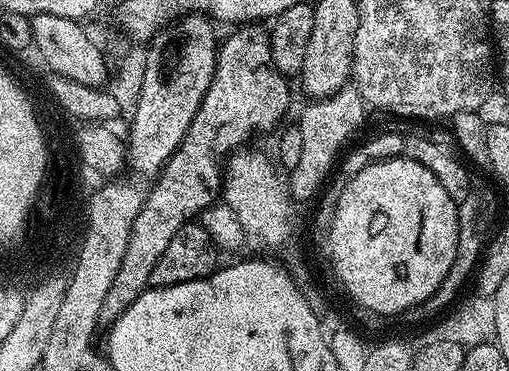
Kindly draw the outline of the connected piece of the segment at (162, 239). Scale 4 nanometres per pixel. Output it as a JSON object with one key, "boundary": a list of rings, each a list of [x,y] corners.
{"boundary":[[[238,26],[233,29],[234,32],[227,40],[223,39],[218,46],[218,61],[214,67],[212,74],[212,82],[208,86],[208,90],[204,94],[204,102],[200,102],[200,110],[196,110],[196,118],[192,118],[192,126],[188,126],[188,130],[184,134],[184,138],[180,142],[180,146],[168,158],[168,162],[162,165],[162,171],[159,172],[157,180],[153,181],[148,198],[144,202],[144,206],[140,206],[140,214],[136,214],[136,222],[132,222],[132,230],[128,234],[128,248],[124,250],[124,258],[120,262],[120,272],[116,274],[116,282],[112,282],[112,290],[108,290],[108,298],[104,298],[104,306],[102,307],[102,320],[113,322],[117,320],[118,315],[128,306],[132,306],[132,302],[136,302],[136,298],[140,298],[140,294],[150,287],[150,279],[152,278],[152,270],[156,266],[160,254],[164,254],[164,250],[168,247],[168,242],[172,242],[172,238],[176,235],[176,230],[180,230],[180,226],[191,223],[210,203],[215,199],[219,199],[222,191],[222,181],[224,179],[224,161],[235,150],[241,149],[242,144],[249,138],[253,132],[266,132],[269,128],[277,129],[283,123],[282,115],[290,108],[290,88],[287,77],[281,76],[272,64],[272,54],[270,53],[270,37],[267,29],[262,26]]]}

